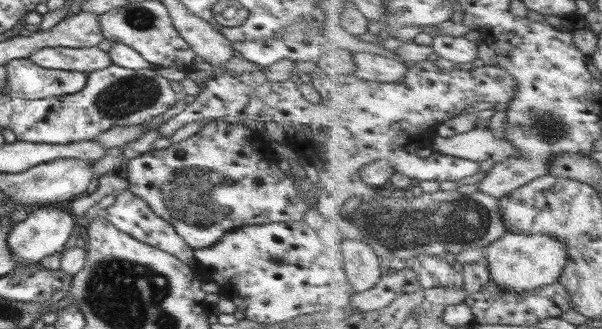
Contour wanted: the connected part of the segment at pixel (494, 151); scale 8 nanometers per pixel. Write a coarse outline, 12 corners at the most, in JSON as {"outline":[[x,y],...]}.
{"outline":[[475,127],[432,137],[433,152],[494,164],[516,157],[508,140]]}

